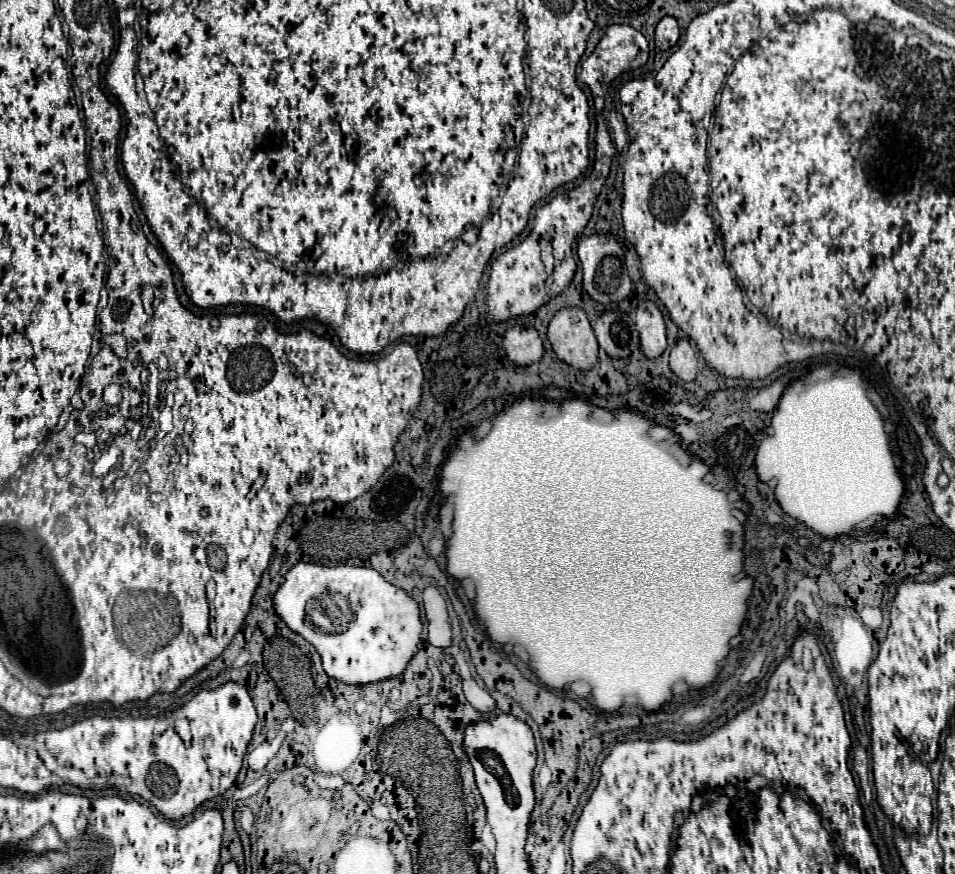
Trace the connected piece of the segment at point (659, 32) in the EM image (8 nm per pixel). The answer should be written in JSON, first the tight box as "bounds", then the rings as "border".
{"bounds":[656,16,680,50],"border":[[[664,16],[658,26],[656,26],[656,46],[660,50],[670,50],[680,38],[680,28],[676,18],[672,16]]]}

